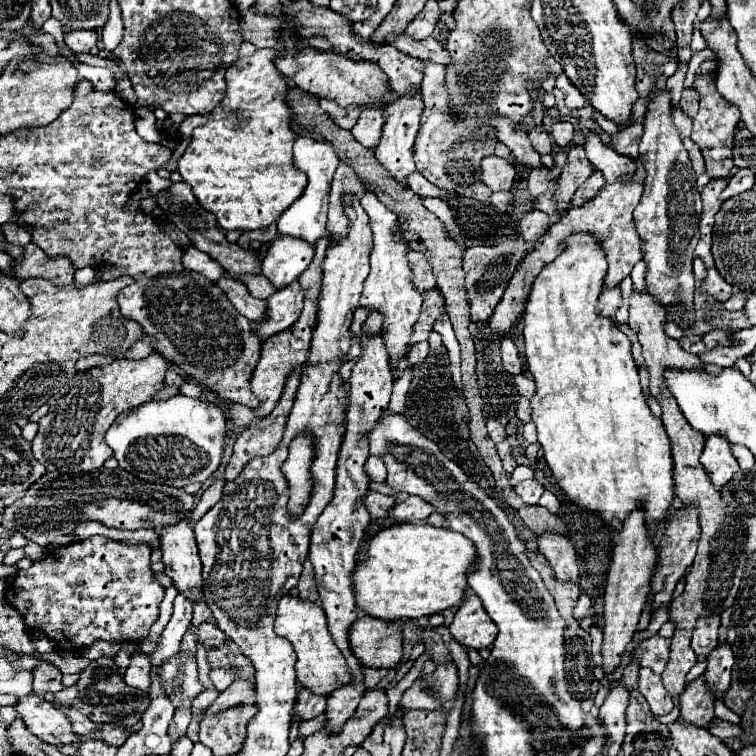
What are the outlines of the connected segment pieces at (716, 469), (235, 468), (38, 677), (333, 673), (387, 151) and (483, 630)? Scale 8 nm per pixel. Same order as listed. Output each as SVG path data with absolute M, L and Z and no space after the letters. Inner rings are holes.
M721 434L707 436L701 464L709 472L709 478L713 480L717 490L721 490L725 486L725 480L729 480L739 470L739 464L731 452L731 442Z
M293 368L291 374L287 376L285 388L283 388L283 396L279 398L277 406L273 408L273 412L265 418L261 418L261 422L257 426L247 428L235 442L233 446L233 456L225 468L225 478L227 480L235 480L241 472L241 468L255 456L267 456L269 452L273 452L283 436L283 426L285 420L291 412L297 388L301 382L301 370Z
M41 662L31 672L33 672L33 692L35 694L43 696L45 692L59 692L59 690L63 690L63 684L61 684L63 672L57 666L53 666L49 662Z
M291 592L283 594L279 600L277 618L275 618L275 634L283 636L293 644L297 654L297 664L295 664L297 680L311 692L329 696L333 688L337 688L337 684L349 682L349 670L345 670L345 658L341 656L339 648L333 644L327 630L325 612L317 602L303 600Z
M413 88L411 92L407 92L401 98L391 100L389 106L385 108L387 120L385 120L385 126L383 126L381 142L375 148L375 156L389 170L389 174L393 178L397 178L399 182L403 182L403 184L405 184L405 178L415 170L415 164L413 164L413 140L415 140L415 134L419 130L419 118L421 118L423 108L425 108L423 106L423 96L421 96L421 90L417 90L417 88Z
M475 594L461 602L449 630L459 644L477 650L491 646L497 638L497 624L489 618L479 596Z

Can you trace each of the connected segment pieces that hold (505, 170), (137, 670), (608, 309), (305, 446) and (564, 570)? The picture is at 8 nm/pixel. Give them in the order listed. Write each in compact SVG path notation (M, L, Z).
M487 156L481 162L481 182L491 188L491 192L501 192L501 190L511 190L515 182L515 168L497 156Z
M137 652L131 656L131 664L127 666L125 672L125 682L129 682L133 688L141 688L141 690L149 690L149 670L151 670L151 662L149 656L143 652Z
M619 286L603 290L603 292L601 292L601 298L599 298L599 312L605 314L605 316L609 316L609 318L613 318L615 312L617 312L617 308L621 306L621 300L623 300L623 298L621 298Z
M299 436L289 446L289 458L283 464L283 474L289 482L291 498L289 498L289 512L301 514L311 492L311 474L309 464L313 460L313 440L309 436Z
M543 532L537 536L537 544L559 580L579 580L577 554L567 536L559 532Z

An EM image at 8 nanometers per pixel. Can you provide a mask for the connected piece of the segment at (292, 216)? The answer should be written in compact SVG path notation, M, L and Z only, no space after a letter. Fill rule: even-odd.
M299 136L293 144L293 164L297 170L307 174L307 188L303 190L303 194L281 214L279 222L277 222L277 230L279 234L287 234L287 236L295 236L305 240L307 244L317 244L323 236L327 236L327 206L329 206L329 188L331 188L331 180L333 174L339 166L339 158L333 152L333 148L325 142L315 142L311 138L303 138Z

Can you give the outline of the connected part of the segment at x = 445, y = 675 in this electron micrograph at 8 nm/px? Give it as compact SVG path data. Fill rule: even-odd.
M441 664L435 672L423 674L415 680L415 684L403 694L401 706L405 710L437 710L451 698L455 698L457 692L457 666Z

